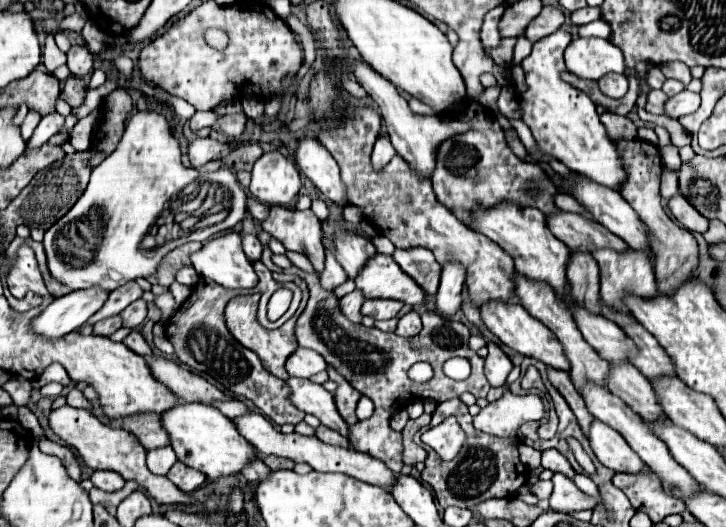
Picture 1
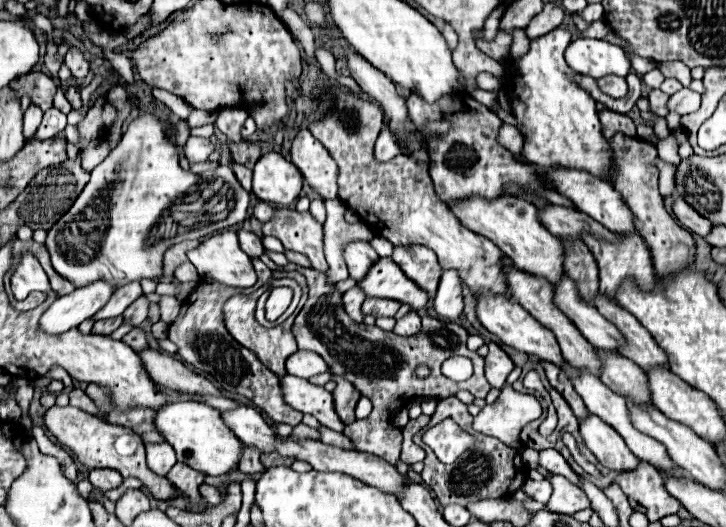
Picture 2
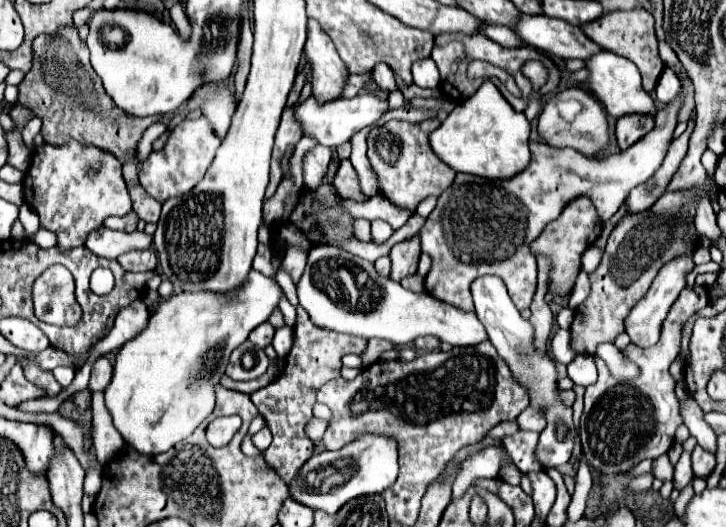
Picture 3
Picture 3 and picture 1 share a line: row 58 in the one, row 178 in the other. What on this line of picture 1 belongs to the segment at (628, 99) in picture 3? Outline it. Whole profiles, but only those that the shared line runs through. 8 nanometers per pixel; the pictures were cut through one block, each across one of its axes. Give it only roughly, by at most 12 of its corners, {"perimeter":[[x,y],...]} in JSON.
{"perimeter":[[572,36],[522,60],[542,152],[620,192],[628,174],[584,92],[560,80]]}

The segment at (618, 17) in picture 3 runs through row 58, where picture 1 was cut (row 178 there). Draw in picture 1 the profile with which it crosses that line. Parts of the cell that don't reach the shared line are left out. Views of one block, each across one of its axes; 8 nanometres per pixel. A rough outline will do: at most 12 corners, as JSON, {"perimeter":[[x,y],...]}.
{"perimeter":[[620,140],[620,194],[648,226],[660,294],[696,278],[698,244],[660,204],[654,144]]}

